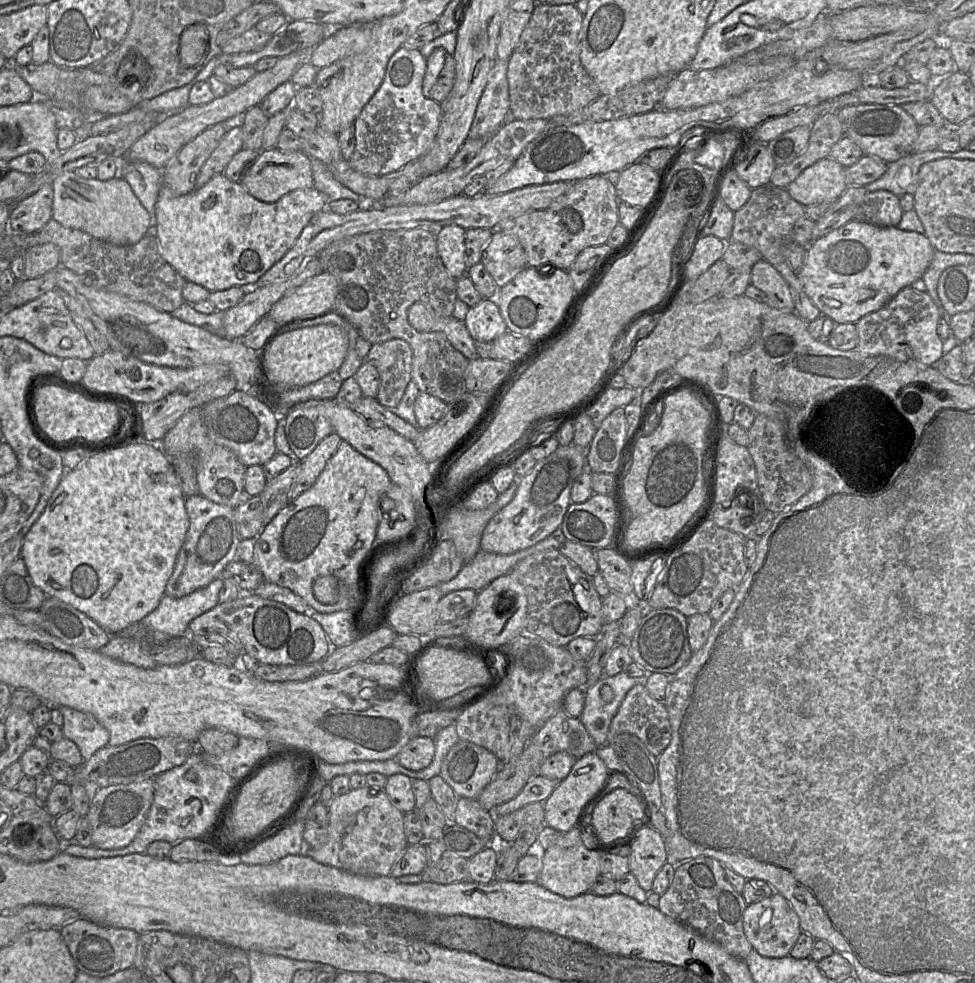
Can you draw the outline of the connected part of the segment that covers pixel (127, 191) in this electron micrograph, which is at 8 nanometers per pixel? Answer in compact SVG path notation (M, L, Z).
M75 171L63 172L53 181L52 219L64 227L82 230L115 245L133 245L153 224L150 213L134 194L129 183L119 175L109 180L85 179Z

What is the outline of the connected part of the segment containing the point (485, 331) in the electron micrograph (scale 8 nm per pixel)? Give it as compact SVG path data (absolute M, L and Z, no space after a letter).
M490 299L470 307L464 322L475 341L494 341L508 331L498 305Z

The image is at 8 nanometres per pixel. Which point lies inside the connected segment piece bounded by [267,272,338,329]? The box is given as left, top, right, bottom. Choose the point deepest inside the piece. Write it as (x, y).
(318, 294)

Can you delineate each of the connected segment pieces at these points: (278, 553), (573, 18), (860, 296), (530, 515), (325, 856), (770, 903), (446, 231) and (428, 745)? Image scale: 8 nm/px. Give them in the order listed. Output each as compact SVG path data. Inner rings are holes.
M342 440L335 454L327 462L314 485L295 500L290 501L261 530L247 547L248 560L262 573L265 582L293 591L316 612L322 614L353 610L362 589L363 568L376 545L380 520L380 501L392 486L386 470ZM332 575L339 580L339 600L335 604L319 602L313 593L313 584L319 577Z
M573 4L537 5L508 64L509 102L512 117L515 120L569 116L589 105L600 95L598 85L587 73L580 60L579 33L582 28L583 16Z
M852 220L815 240L806 248L799 279L806 294L822 315L831 318L837 324L856 323L862 317L884 307L900 290L922 279L935 251L925 234L901 230L897 226L881 227Z
M574 443L559 446L551 455L536 462L532 471L519 478L515 496L495 514L486 526L480 549L489 553L510 555L544 540L558 529L570 506L574 481L587 469L587 449Z
M367 785L360 789L352 789L344 795L335 796L328 805L328 813L329 831L326 842L317 849L305 847L305 855L320 864L353 874L369 877L389 876L409 844L404 831L404 813L391 804L384 789Z
M777 892L759 902L746 906L743 929L753 949L761 956L768 958L788 956L802 933L797 913L791 904Z
M447 225L435 233L437 251L448 273L455 279L467 275L464 261L466 229Z
M413 737L397 754L395 760L408 770L420 771L427 768L435 755L435 742L429 737Z

